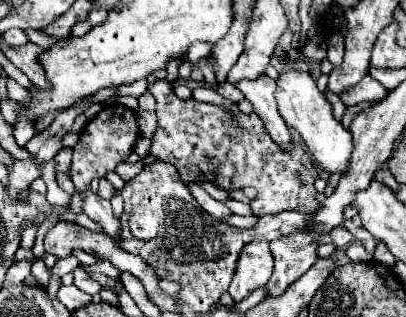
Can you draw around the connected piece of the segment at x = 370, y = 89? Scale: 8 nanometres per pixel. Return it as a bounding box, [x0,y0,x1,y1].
[339,75,387,107]

